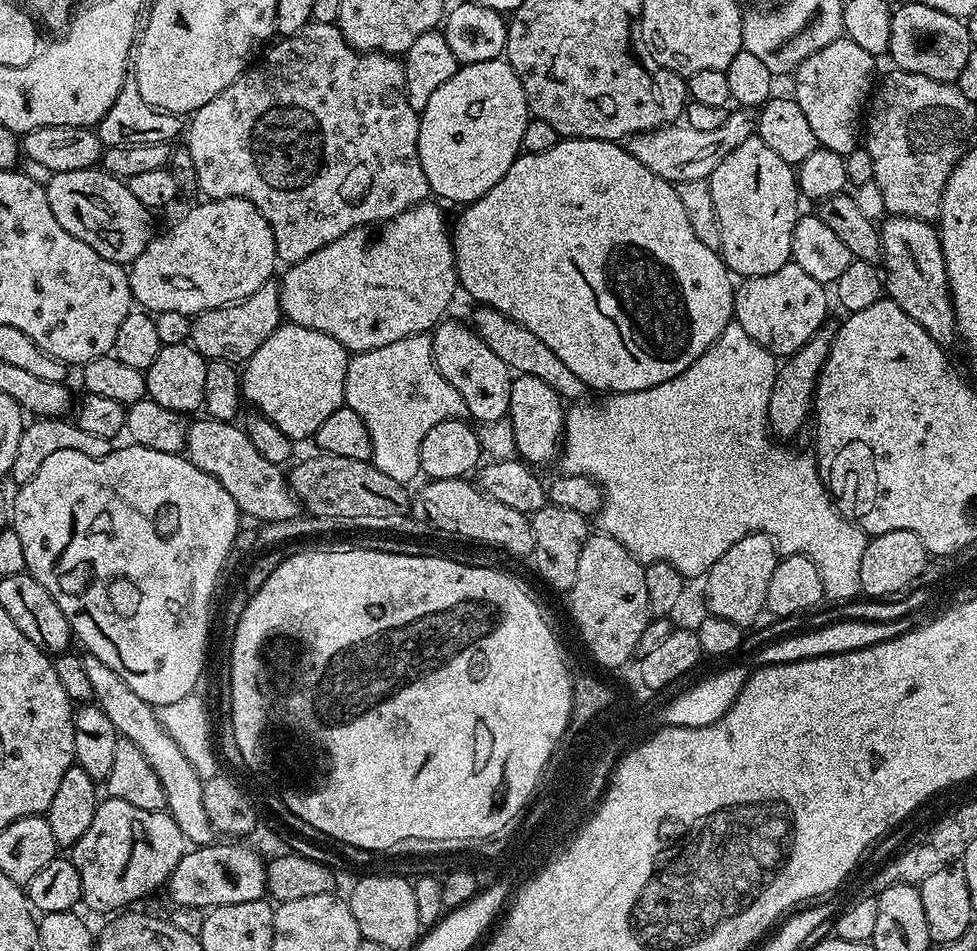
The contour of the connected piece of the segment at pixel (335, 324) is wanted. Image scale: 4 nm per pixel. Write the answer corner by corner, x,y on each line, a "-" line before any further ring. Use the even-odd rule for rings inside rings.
436,202
415,204
410,210
384,221
383,224
350,230
346,234
342,234
342,238
322,246
322,250
314,250
314,254
310,254
310,258
302,258
302,262
291,265
287,269
288,273
282,278
279,277
278,280
280,286
280,311
283,319
290,324
297,324
310,330
318,330
322,334
330,334
330,338
342,342
342,346
352,354
378,350
378,346
390,346
390,342
398,342
407,336
431,333
432,329
440,323
442,317
447,313
444,311
451,306
452,295
458,292
456,255
452,249
450,224
444,221
444,212
439,208
441,205
432,203

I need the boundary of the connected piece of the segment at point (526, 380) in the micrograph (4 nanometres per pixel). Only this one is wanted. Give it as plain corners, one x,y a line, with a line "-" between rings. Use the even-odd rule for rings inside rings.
534,374
513,375
506,420
512,425
516,452
529,465
537,466
536,464
544,464
552,459
555,461
561,455
564,442
565,411
562,398
554,389
546,386
542,378
534,378

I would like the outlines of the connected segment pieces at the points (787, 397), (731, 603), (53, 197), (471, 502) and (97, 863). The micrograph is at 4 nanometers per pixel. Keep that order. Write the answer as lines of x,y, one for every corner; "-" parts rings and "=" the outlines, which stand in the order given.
824,325
816,332
814,338
798,349
777,369
776,380
772,384
770,402
768,403
768,422
771,433
782,440
796,435
802,428
807,416
814,408
816,383
829,356
830,346
835,336
835,327
=
751,532
738,538
738,542
734,542
734,546
730,546
703,577
707,611
718,618
726,618
726,622
741,626
754,623
760,611
765,611
766,590
770,590
770,578
774,578
777,563
776,542
765,532
=
99,167
58,172
50,178
46,191
50,210
54,210
62,230
70,230
74,238
86,242
110,262
130,265
153,240
153,213
130,194
121,177
111,176
=
446,478
445,480
428,480
425,488
414,496
414,512
424,520
429,520
435,531
453,532
464,540
477,540
480,544
489,544
492,548
501,548
512,556
531,557
534,550
532,521
525,513
510,510
502,502
490,498
471,479
=
101,799
96,806
94,822
90,822
86,834
82,834
82,838
78,838
78,842
70,848
71,862
78,870
78,878
82,878
80,899
83,907
88,907
92,912
116,914
129,906
139,905
136,904
139,900
146,899
151,892
156,892
159,888
161,891
167,885
185,851
186,841
182,830
167,811
138,810
138,806
130,806
130,802

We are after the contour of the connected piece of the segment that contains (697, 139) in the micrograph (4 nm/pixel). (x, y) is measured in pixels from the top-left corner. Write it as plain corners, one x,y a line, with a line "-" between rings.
732,110
727,113
718,126
718,130
694,130
687,123
669,123
654,132
639,132
627,141
626,147
631,156
638,158
646,170
658,174
658,178
671,182
673,185
695,180
707,180
730,150
738,150
746,138
754,135
754,116
748,110

